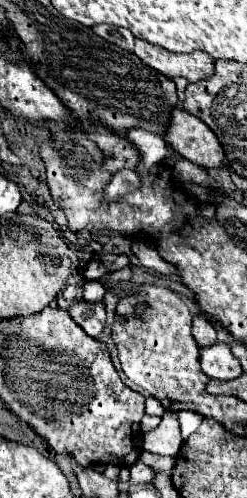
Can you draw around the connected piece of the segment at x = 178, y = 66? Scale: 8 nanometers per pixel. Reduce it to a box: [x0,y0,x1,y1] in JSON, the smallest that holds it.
[133,39,215,83]

